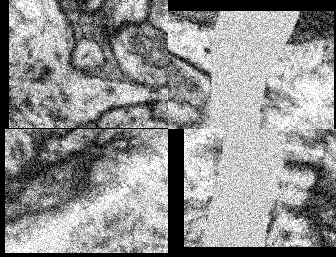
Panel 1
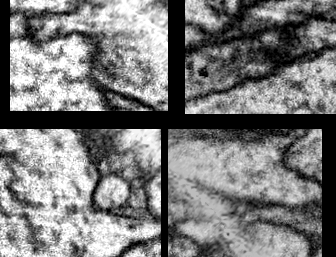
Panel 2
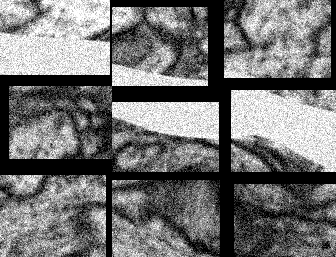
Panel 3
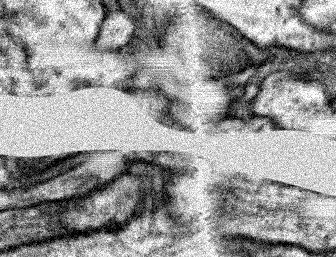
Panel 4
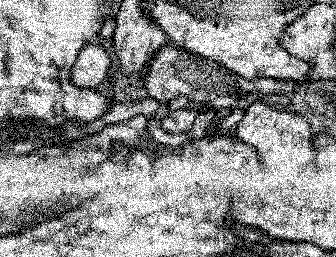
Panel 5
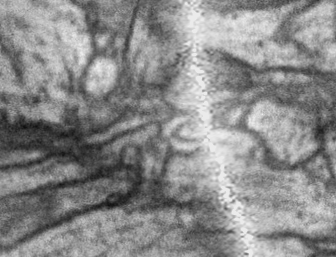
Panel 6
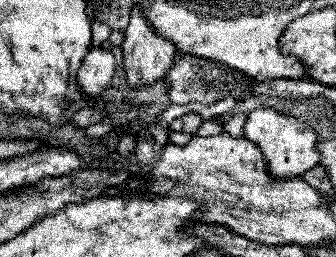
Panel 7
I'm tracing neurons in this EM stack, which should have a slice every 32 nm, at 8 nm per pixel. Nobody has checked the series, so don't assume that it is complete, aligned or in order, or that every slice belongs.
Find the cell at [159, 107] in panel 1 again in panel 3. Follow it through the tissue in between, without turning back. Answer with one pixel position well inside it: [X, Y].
[128, 159]

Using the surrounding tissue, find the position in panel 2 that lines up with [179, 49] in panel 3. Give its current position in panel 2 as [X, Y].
[147, 195]

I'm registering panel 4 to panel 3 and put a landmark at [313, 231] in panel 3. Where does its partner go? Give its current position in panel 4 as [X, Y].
[23, 215]

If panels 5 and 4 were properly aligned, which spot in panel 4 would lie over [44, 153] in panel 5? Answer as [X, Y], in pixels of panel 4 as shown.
[55, 181]

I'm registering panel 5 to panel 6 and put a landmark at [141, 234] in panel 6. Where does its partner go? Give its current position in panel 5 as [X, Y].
[152, 223]

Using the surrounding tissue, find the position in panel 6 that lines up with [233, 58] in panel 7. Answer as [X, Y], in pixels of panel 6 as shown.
[230, 49]

